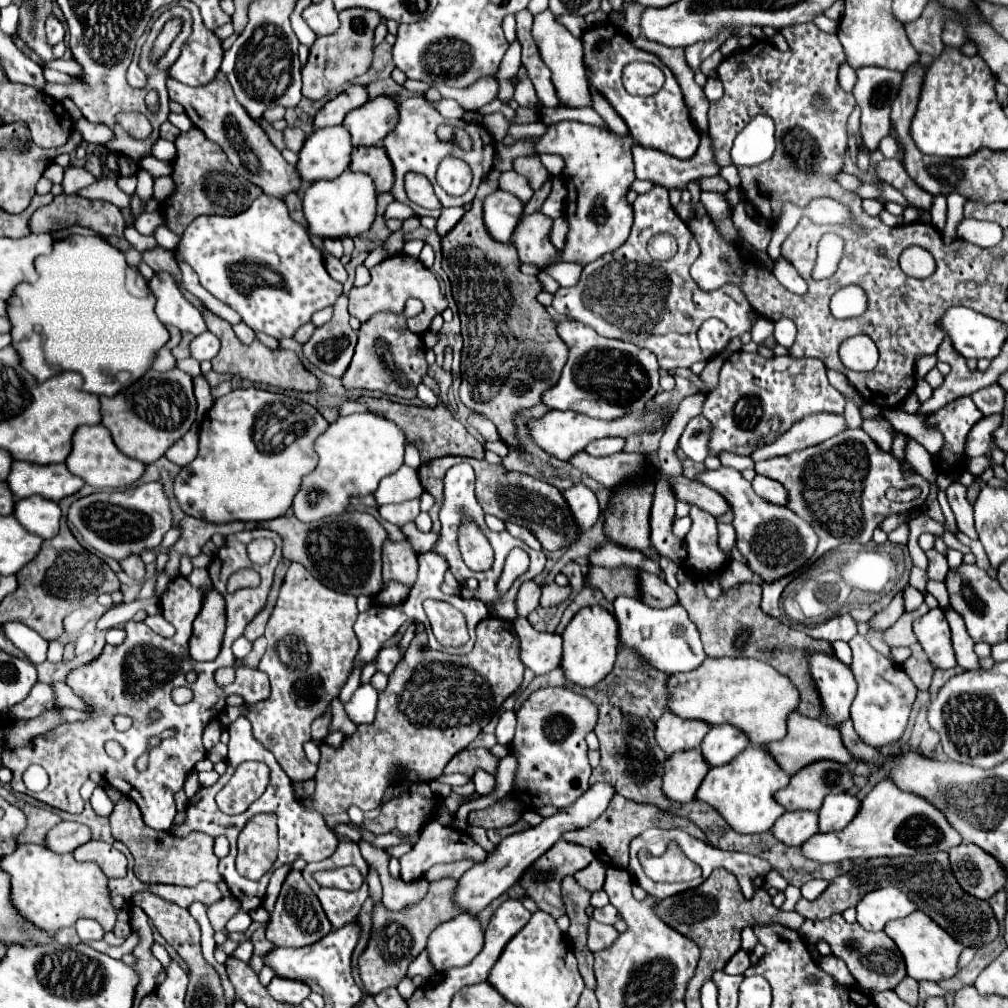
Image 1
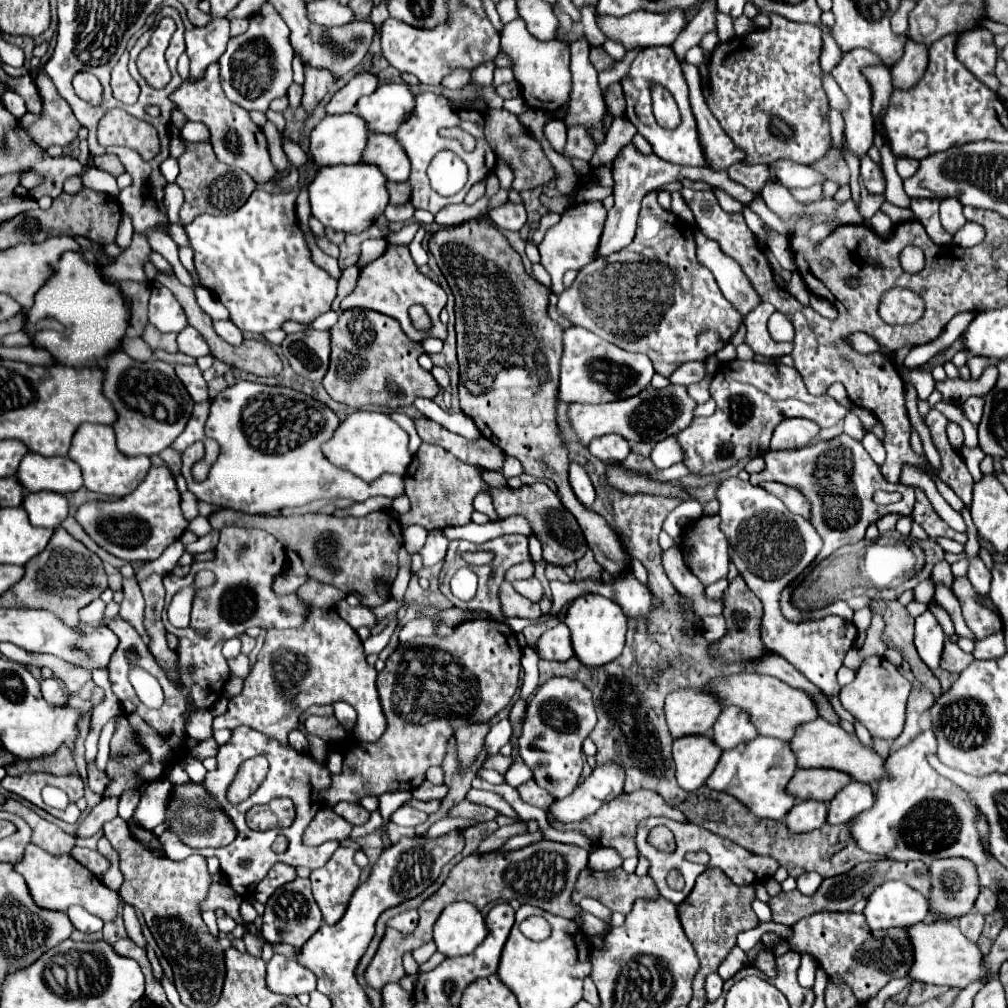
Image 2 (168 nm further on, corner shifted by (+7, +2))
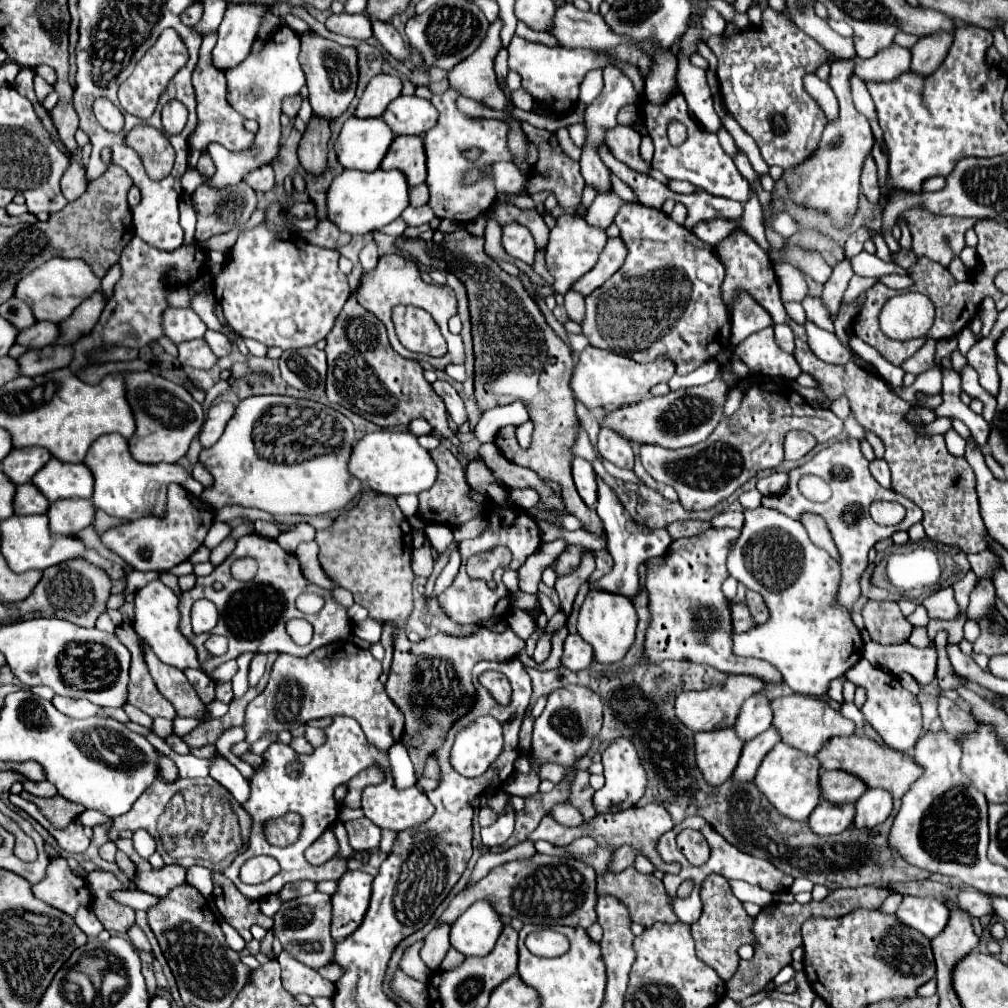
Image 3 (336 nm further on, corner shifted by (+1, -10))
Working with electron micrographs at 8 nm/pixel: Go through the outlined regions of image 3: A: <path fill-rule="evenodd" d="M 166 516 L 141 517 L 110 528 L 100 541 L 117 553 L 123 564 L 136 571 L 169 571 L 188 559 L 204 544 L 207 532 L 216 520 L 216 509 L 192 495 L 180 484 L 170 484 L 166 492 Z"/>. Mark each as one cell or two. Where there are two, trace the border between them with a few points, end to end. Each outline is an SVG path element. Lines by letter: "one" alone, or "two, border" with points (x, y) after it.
A: one

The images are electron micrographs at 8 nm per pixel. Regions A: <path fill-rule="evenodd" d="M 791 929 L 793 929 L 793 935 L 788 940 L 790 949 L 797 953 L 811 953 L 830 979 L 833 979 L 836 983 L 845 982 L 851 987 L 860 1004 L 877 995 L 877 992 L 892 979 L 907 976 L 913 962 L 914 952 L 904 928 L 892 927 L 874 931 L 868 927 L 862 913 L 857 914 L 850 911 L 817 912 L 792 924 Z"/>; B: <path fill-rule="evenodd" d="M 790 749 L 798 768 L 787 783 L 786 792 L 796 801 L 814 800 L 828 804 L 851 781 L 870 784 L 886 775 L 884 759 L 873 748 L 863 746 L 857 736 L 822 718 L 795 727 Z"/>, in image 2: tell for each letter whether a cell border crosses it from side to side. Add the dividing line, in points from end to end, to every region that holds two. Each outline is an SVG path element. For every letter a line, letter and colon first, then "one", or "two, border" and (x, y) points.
A: one
B: two, border (798, 768), (835, 767), (846, 772), (853, 779)

